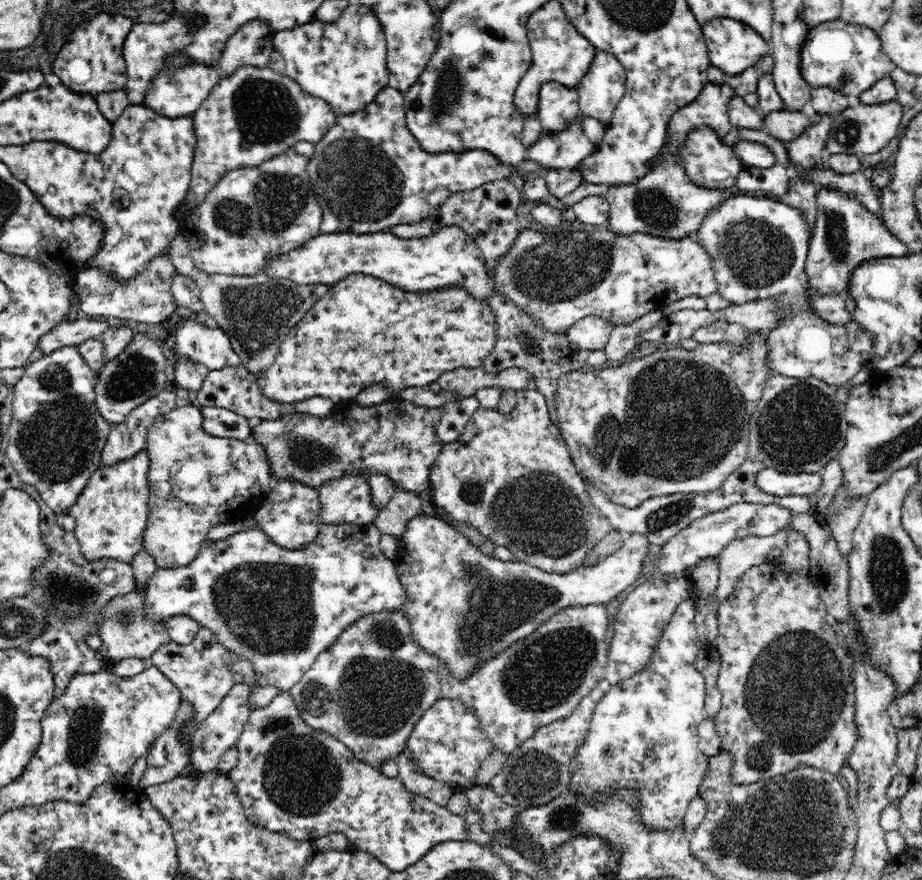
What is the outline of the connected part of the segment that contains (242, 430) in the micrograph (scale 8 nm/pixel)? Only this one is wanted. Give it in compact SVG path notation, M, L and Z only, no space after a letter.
M207 406L201 407L200 413L203 414L203 430L216 437L237 438L250 441L252 437L251 424L249 420L235 411L226 407Z

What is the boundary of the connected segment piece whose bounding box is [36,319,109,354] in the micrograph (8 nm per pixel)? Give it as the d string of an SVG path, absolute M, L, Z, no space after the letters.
M93 319L65 321L40 336L36 348L48 354L66 346L77 346L85 340L99 338L108 326L108 322L96 322Z

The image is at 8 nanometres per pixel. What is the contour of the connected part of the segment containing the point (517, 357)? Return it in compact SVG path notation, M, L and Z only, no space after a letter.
M494 290L489 297L490 308L494 311L497 325L497 341L493 351L484 359L482 366L486 373L500 373L501 370L513 367L524 368L534 377L536 390L544 395L545 403L550 414L551 421L559 428L555 396L557 383L562 375L573 372L575 368L583 368L582 364L575 360L578 348L573 348L565 332L551 332L544 329L536 319L526 315L516 307L507 296L503 296L501 290Z

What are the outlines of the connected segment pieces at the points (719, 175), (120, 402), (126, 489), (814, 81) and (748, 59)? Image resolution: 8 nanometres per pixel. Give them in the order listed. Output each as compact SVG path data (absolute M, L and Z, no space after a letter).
M698 130L688 134L680 161L693 184L712 189L730 190L744 167L732 147L720 141L720 137L706 137Z
M136 331L127 352L119 354L116 360L106 362L98 378L95 405L109 423L121 423L141 403L163 391L166 382L166 358L157 341Z
M147 451L139 452L135 454L131 459L126 459L125 461L116 462L112 466L100 466L96 469L89 478L88 484L84 487L84 490L81 490L81 493L77 496L77 501L67 510L67 514L74 518L76 526L73 528L73 533L76 534L77 542L79 542L81 554L84 558L87 558L88 561L96 561L98 558L115 558L116 561L130 562L135 558L135 554L138 553L138 550L142 549L143 542L143 532L145 530L146 524L149 520L149 480L148 480L148 471L149 471L149 455Z
M838 18L833 21L817 24L809 28L806 40L802 44L800 57L800 75L808 83L810 90L820 87L830 89L846 96L859 96L862 91L868 90L877 80L889 76L895 64L884 53L882 41L870 27L854 25Z
M717 18L704 23L701 28L709 50L711 64L726 74L740 74L761 58L770 55L769 43L750 25L730 18Z

